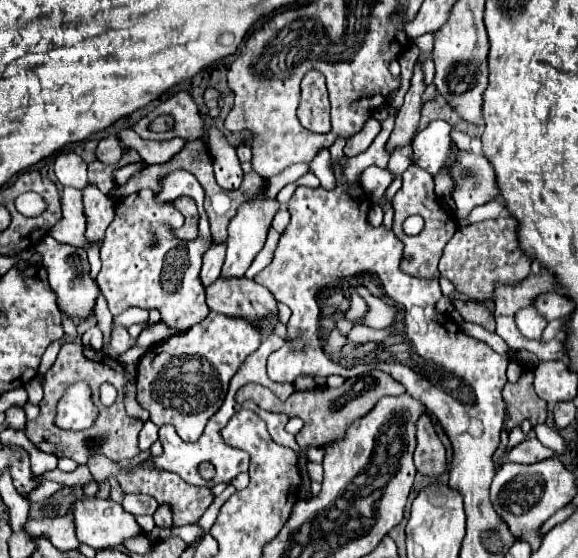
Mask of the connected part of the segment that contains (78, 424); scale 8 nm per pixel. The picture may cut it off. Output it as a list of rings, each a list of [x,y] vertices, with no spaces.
[[[80,382],[78,394],[72,400],[64,400],[64,416],[56,416],[56,426],[62,430],[86,430],[98,418],[98,408],[92,402],[92,390],[88,382]]]

